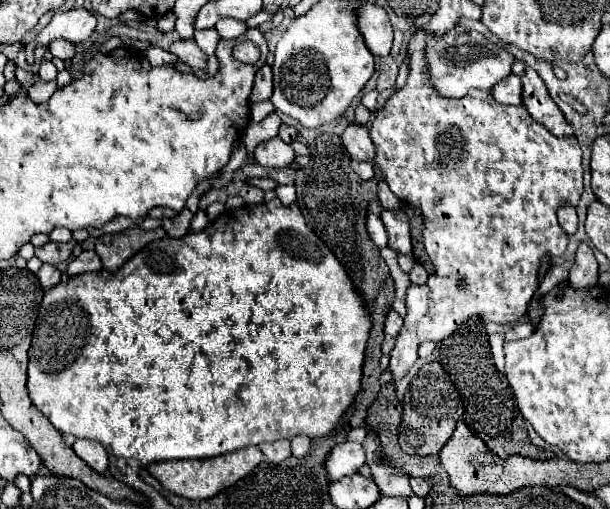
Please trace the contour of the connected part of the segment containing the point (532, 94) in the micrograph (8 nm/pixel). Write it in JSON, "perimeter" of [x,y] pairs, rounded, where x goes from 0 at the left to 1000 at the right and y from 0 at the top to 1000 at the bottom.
{"perimeter":[[[870,132],[861,136],[854,159],[857,159],[857,210],[867,218],[867,226],[880,242],[893,246],[913,269],[939,265],[939,250],[926,238],[916,210],[903,198],[893,163]]]}

